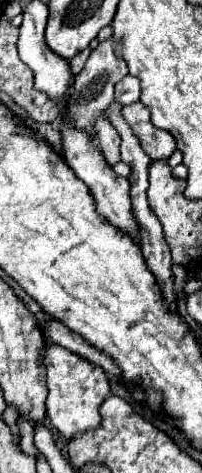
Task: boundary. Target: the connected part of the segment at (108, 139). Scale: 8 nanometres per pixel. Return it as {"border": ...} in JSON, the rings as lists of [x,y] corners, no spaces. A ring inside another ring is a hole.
{"border":[[[99,117],[95,123],[97,123],[95,133],[97,133],[99,149],[105,155],[105,159],[109,159],[109,165],[115,165],[117,161],[121,161],[121,157],[119,157],[119,141],[121,141],[119,133],[105,117]]]}

